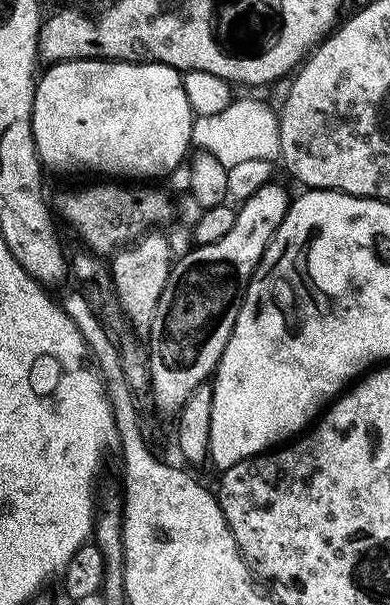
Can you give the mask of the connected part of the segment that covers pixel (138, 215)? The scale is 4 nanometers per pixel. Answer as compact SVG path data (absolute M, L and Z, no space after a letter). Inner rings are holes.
M118 181L98 182L102 183L90 183L87 187L76 188L75 191L62 191L55 199L53 196L52 203L56 208L57 218L61 222L63 219L90 246L87 248L99 257L113 256L114 252L122 250L131 241L147 234L151 229L161 228L158 227L161 223L169 224L175 218L176 203L169 190L161 191L158 185L123 185Z

